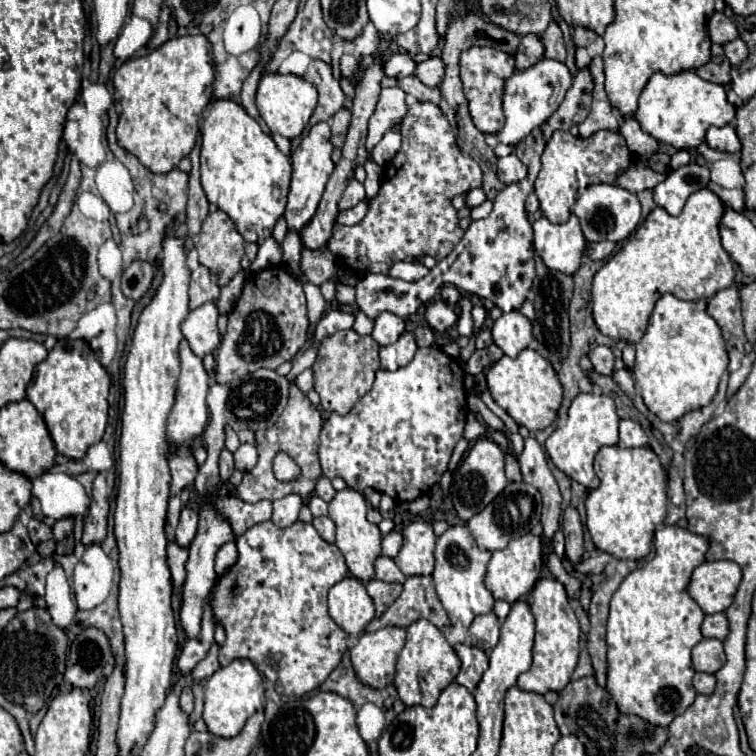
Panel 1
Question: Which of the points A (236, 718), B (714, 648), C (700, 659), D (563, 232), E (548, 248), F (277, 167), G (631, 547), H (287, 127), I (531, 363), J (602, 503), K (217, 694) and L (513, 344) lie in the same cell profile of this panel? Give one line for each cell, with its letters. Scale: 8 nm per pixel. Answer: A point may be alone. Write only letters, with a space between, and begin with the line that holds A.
A K
B C
D E
F
G J
H
I
L

